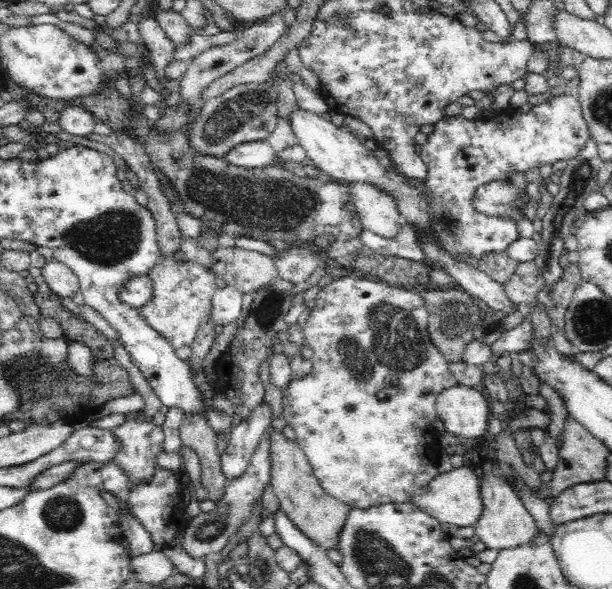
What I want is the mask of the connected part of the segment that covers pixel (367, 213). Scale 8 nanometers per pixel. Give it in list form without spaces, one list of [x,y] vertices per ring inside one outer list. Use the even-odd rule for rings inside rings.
[[[353,182],[348,186],[363,230],[382,237],[396,237],[404,220],[396,199],[380,190],[376,183]]]

